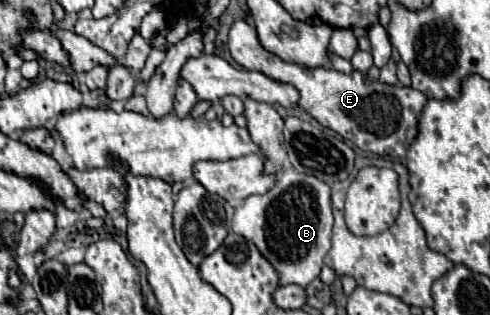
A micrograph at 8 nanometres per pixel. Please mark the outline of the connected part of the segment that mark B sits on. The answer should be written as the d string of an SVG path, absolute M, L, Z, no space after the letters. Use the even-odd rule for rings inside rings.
M284 166L278 184L272 190L264 196L248 196L240 206L236 206L232 230L256 244L260 254L278 272L282 286L298 284L306 288L314 278L318 278L324 264L322 260L330 250L332 222L330 188L314 176Z

